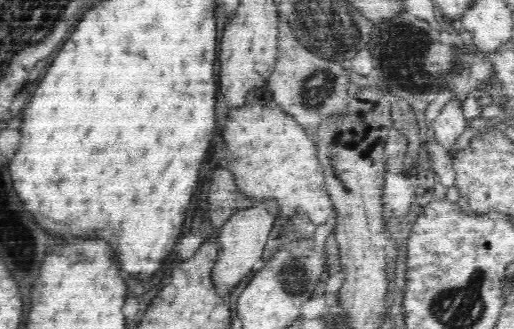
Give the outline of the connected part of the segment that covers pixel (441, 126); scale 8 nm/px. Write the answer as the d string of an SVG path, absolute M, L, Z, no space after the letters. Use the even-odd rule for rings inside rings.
M452 95L452 99L442 108L437 118L431 123L433 137L445 151L452 151L456 139L465 129L466 118L462 115L463 101Z

